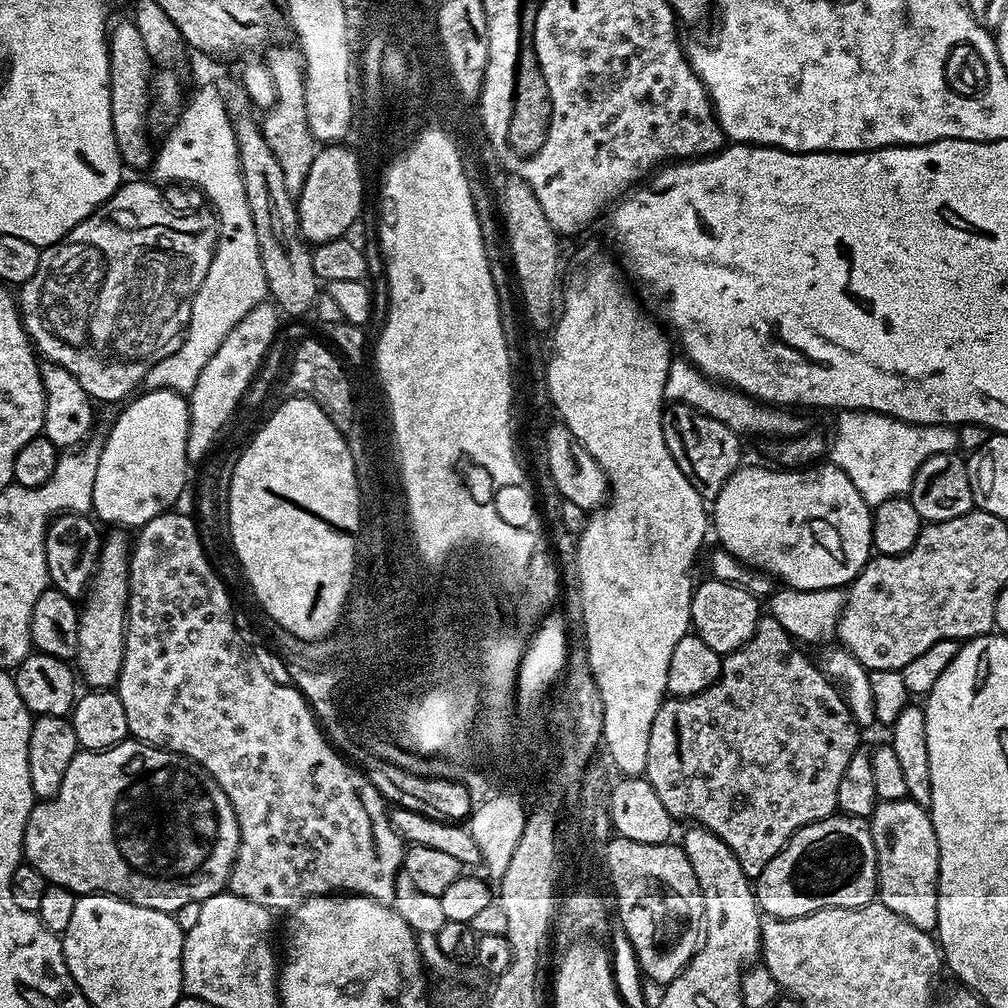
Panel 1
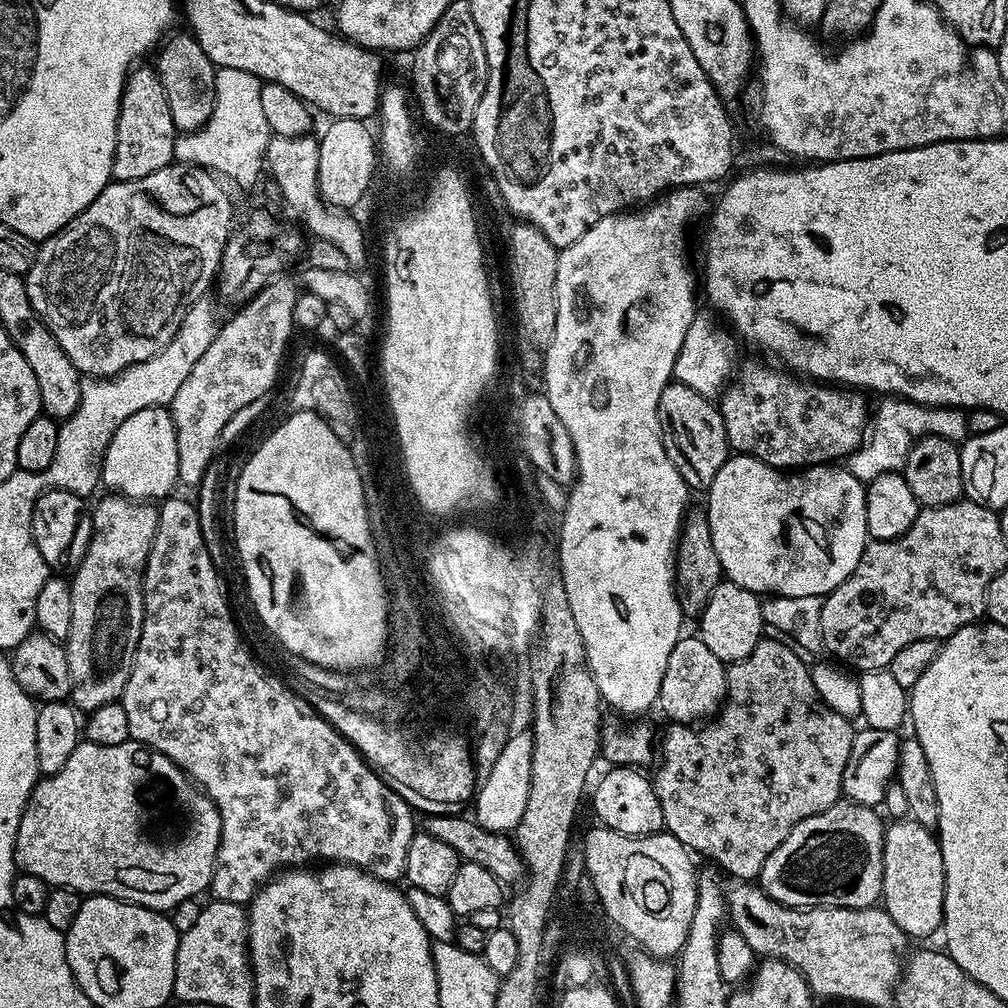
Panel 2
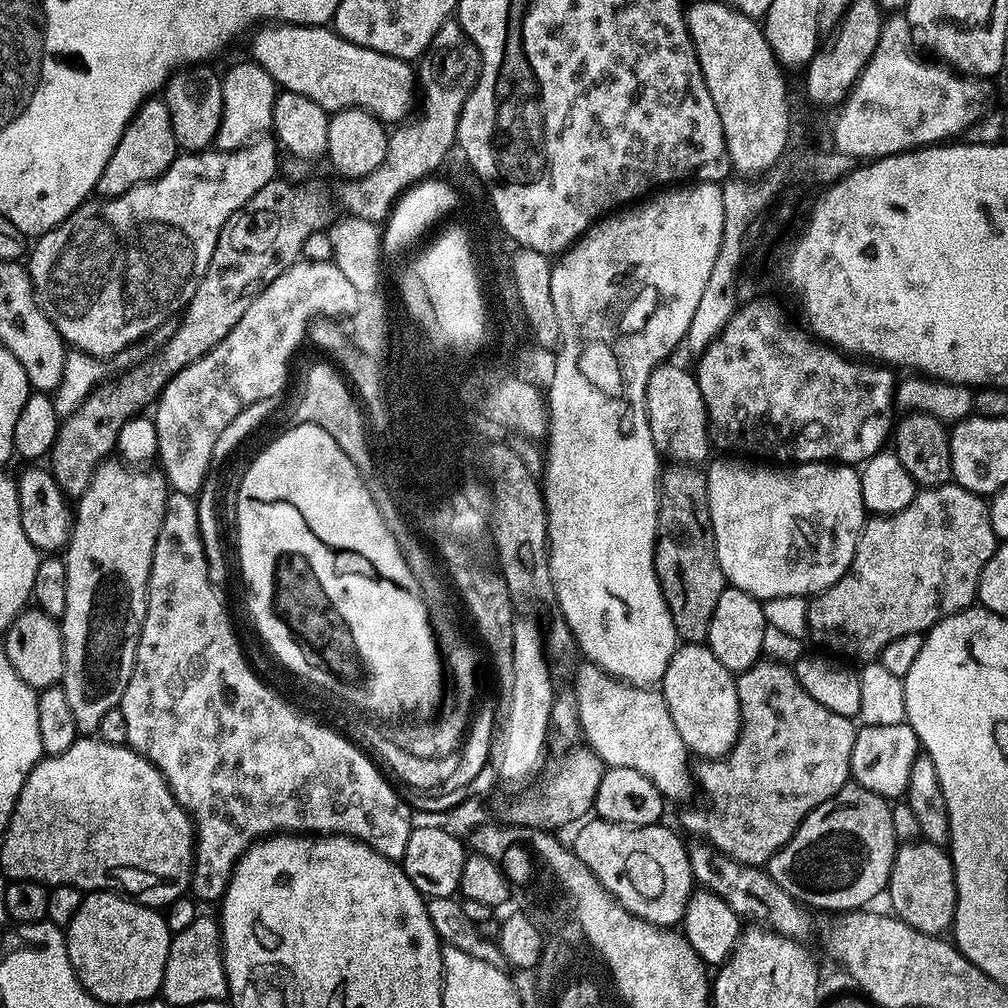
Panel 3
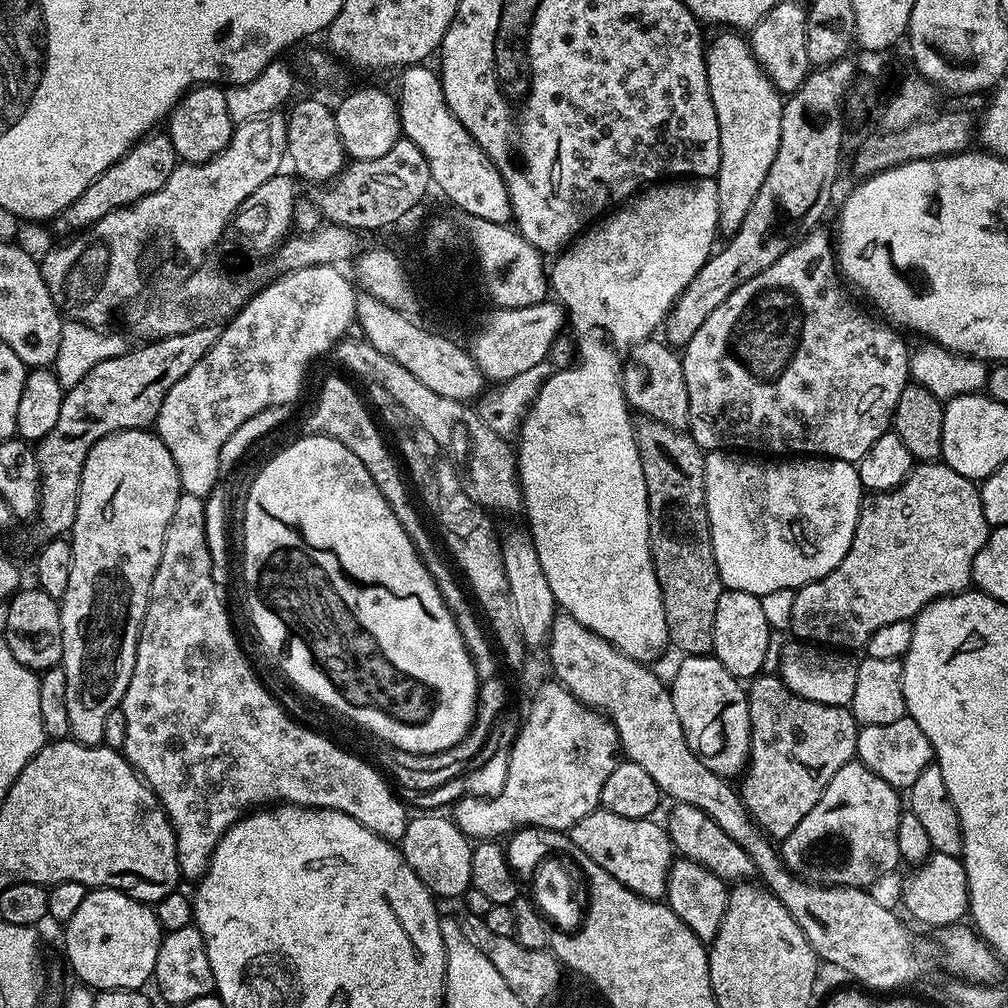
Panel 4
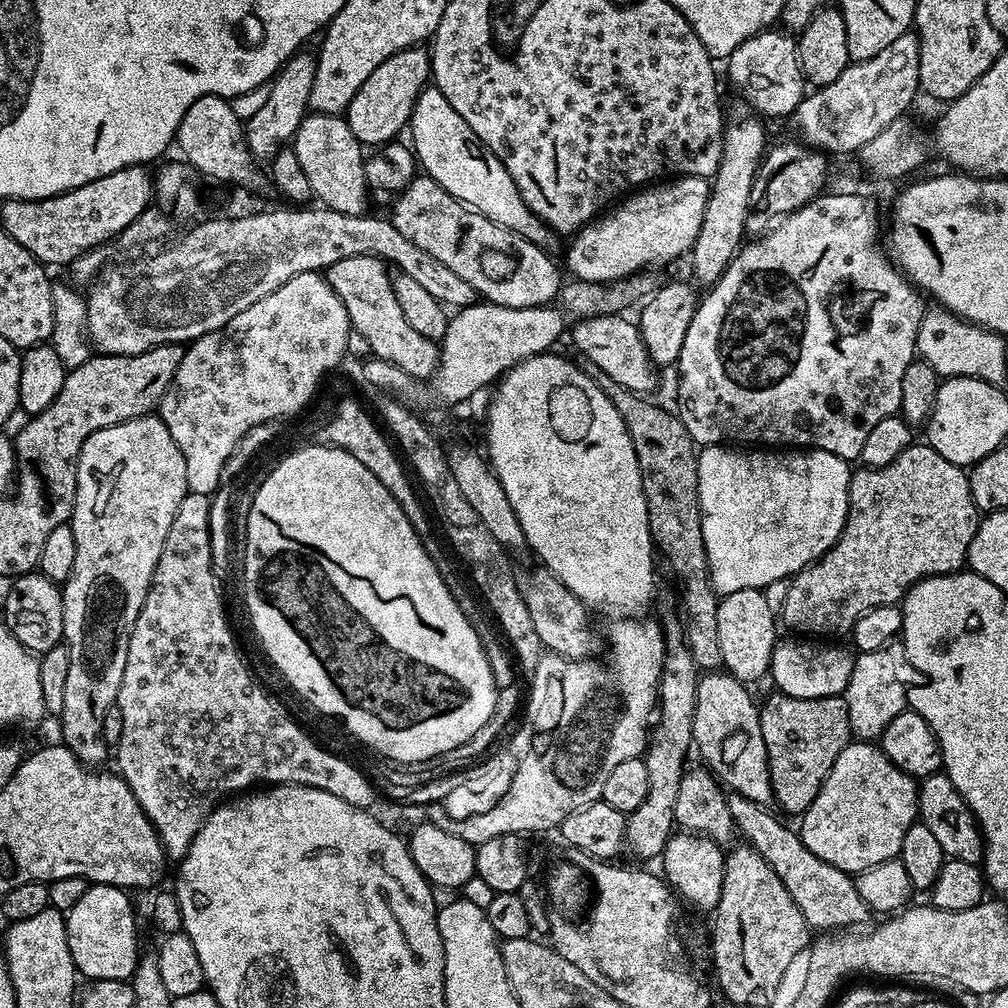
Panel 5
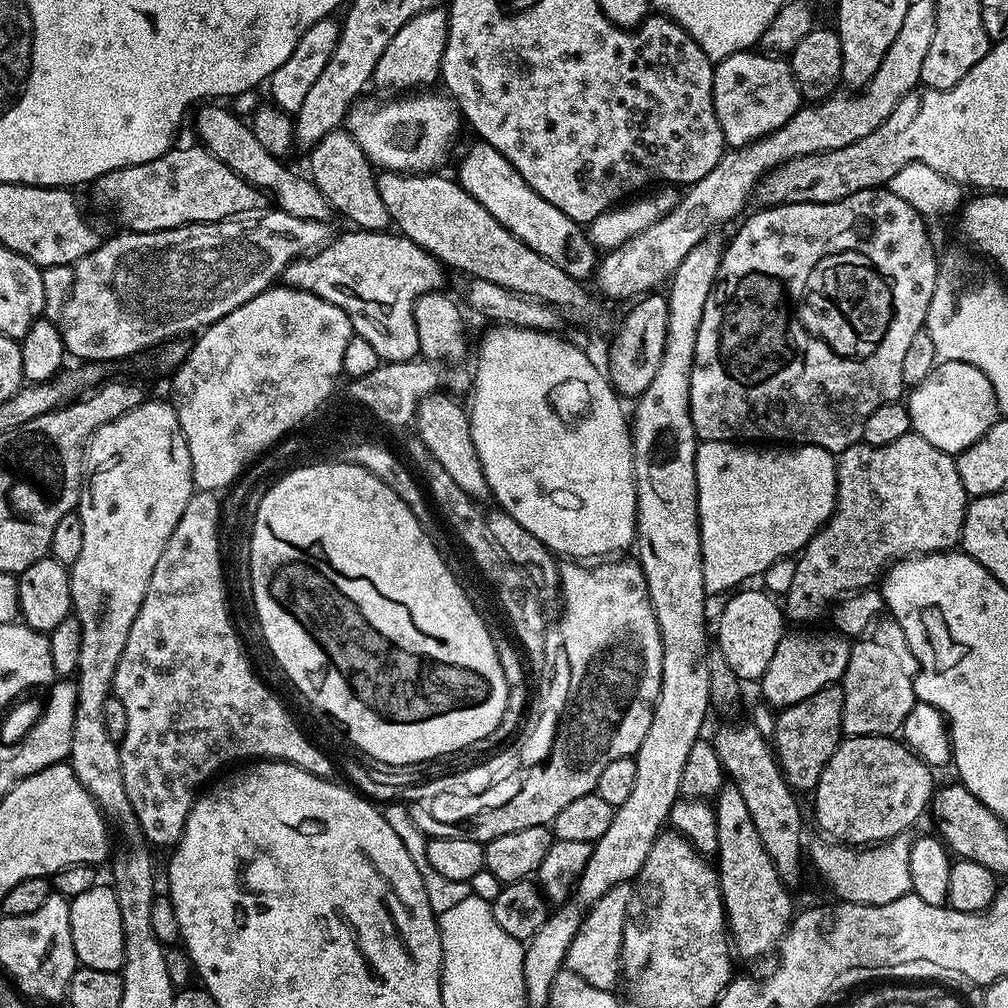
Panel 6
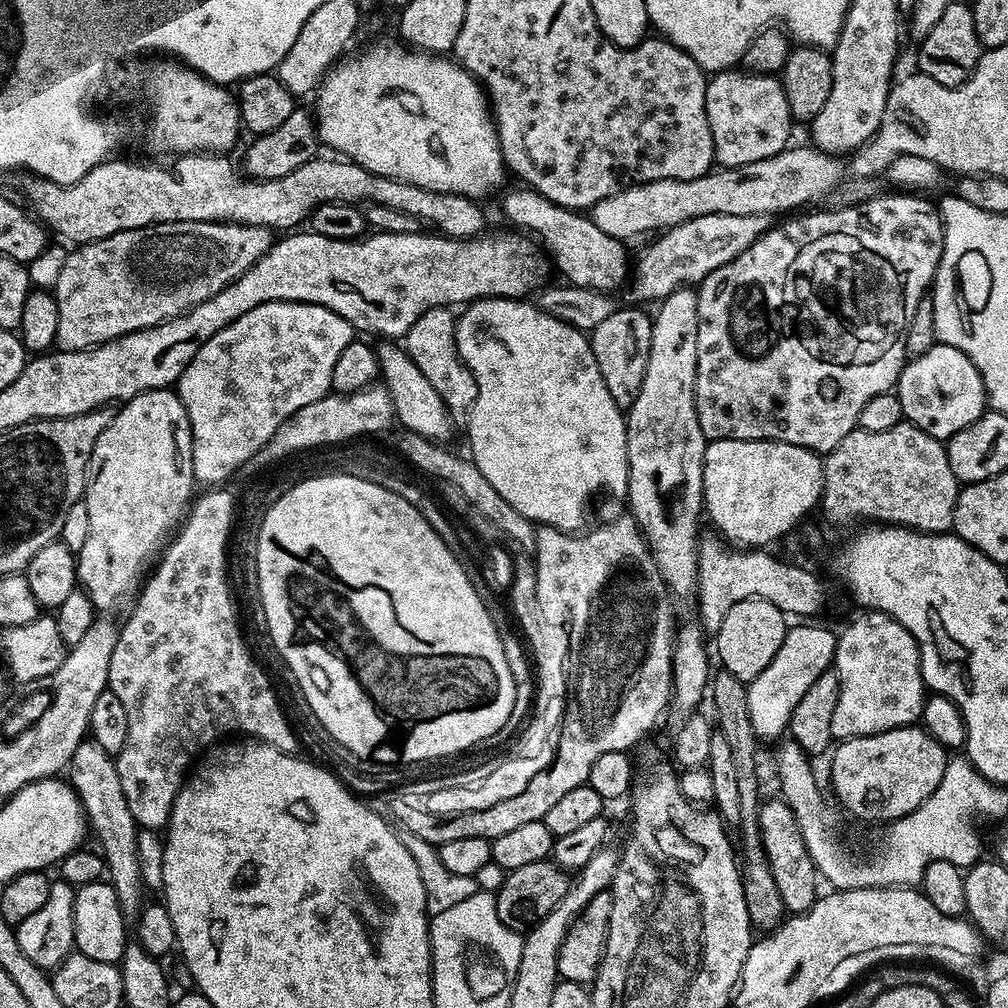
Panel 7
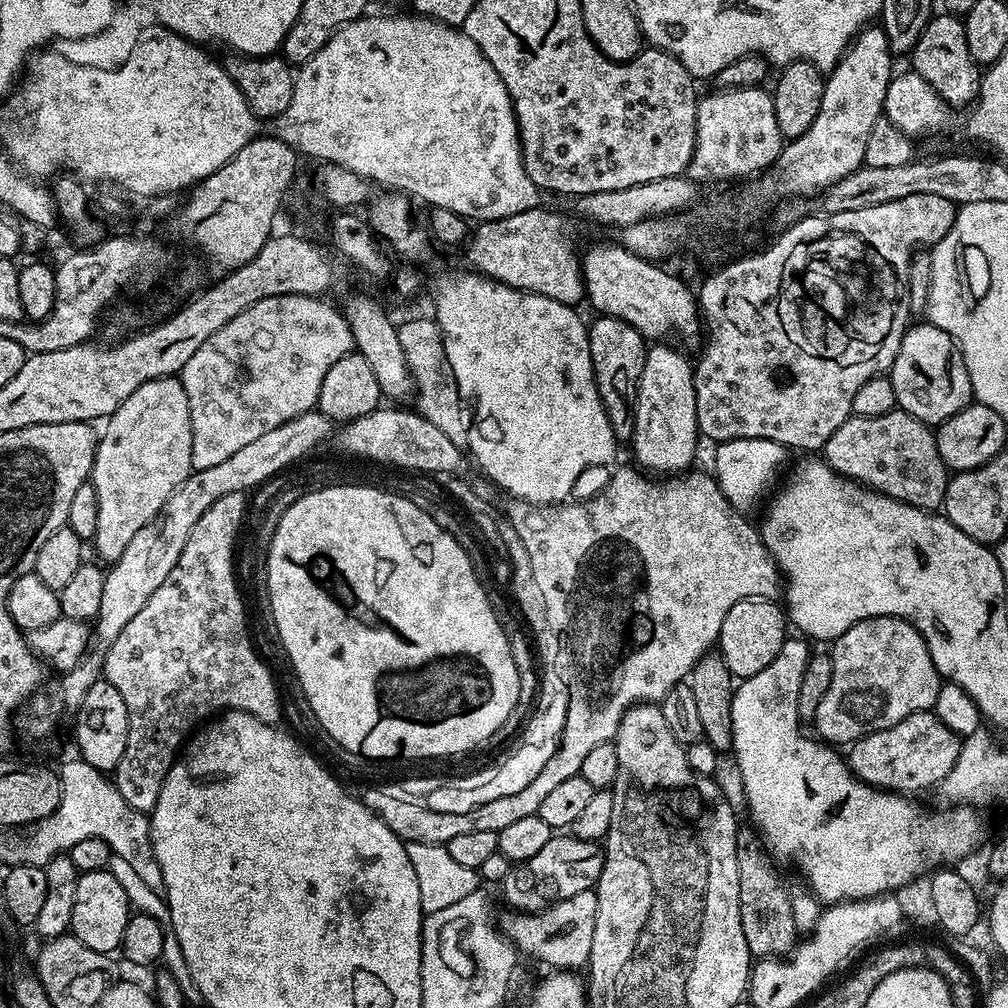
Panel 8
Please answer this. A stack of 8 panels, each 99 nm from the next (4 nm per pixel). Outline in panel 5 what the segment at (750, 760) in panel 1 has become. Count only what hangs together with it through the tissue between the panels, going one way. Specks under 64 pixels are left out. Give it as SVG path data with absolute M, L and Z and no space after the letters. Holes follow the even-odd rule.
M772 694L759 705L759 710L762 742L766 742L768 769L775 803L777 805L780 803L788 812L802 814L808 809L810 802L814 802L818 790L822 790L822 782L826 774L830 774L830 766L834 766L834 758L838 758L838 754L842 754L842 750L853 739L848 703L844 701L843 695L794 698L783 694Z

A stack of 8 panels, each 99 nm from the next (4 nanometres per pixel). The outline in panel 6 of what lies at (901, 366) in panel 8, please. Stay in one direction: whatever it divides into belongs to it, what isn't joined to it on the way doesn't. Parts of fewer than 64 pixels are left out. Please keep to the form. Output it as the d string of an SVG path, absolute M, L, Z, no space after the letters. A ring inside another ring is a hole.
M940 360L922 382L911 385L906 403L912 431L926 438L930 446L938 446L938 450L949 454L958 454L974 446L974 442L978 442L978 438L982 438L998 419L996 395L994 386L990 386L990 378L986 378L978 366L966 362Z

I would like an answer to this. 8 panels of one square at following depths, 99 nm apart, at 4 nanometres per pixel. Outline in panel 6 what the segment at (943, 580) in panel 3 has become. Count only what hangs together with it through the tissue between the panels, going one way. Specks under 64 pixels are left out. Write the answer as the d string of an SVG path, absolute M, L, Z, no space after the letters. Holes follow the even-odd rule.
M907 432L886 446L858 443L839 453L836 461L836 509L795 557L794 582L783 597L782 611L789 621L812 620L824 607L841 598L868 590L893 562L905 556L947 552L960 543L970 497L958 478L958 466L949 453L930 446L917 432Z

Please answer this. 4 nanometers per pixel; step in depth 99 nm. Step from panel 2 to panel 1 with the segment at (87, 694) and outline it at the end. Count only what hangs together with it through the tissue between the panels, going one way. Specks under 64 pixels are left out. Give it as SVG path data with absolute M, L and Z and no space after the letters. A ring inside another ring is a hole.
M124 530L109 532L112 533L103 537L100 561L96 564L96 571L92 573L92 582L88 585L88 591L79 609L78 650L74 664L83 683L85 680L87 687L92 690L108 690L119 681L124 657L124 631L128 625L130 536Z

